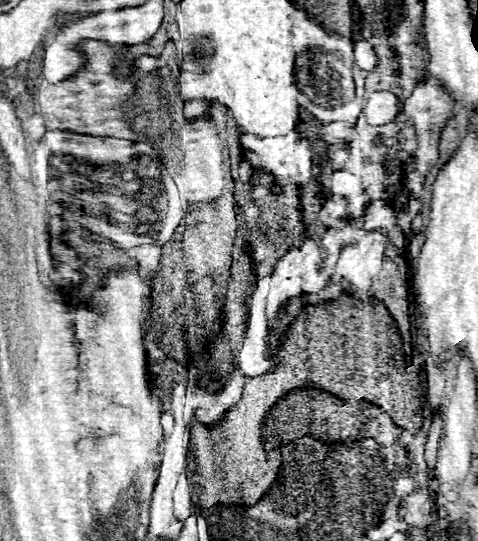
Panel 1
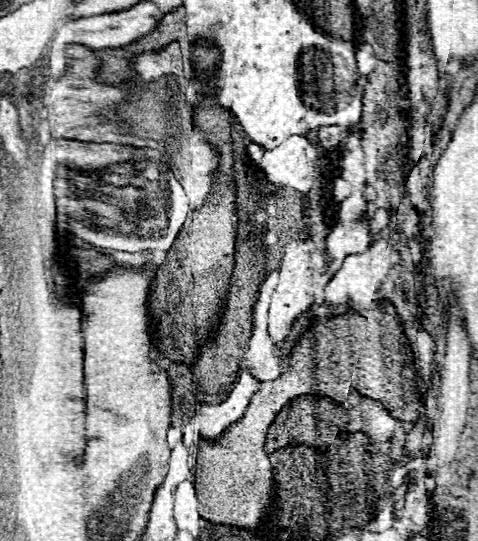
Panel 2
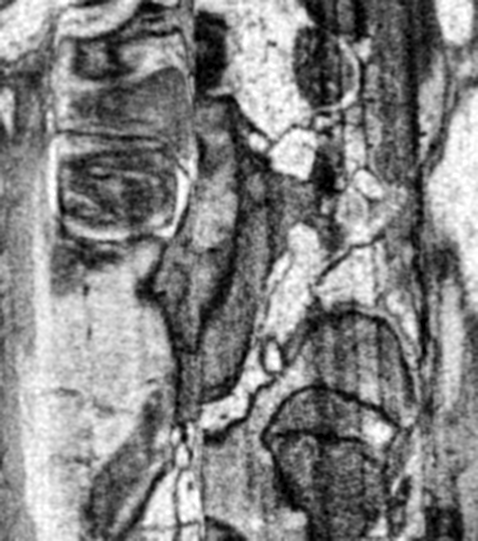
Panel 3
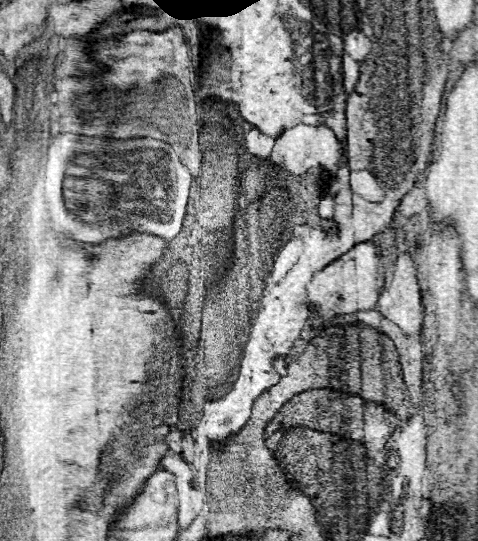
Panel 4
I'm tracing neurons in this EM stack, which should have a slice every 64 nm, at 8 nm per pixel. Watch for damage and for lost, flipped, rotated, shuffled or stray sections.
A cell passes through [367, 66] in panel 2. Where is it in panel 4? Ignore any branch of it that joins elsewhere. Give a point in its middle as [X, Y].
[357, 45]

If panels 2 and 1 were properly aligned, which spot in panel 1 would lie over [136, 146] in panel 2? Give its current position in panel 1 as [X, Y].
[132, 141]

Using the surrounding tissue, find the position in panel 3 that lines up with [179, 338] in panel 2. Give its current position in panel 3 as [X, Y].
[182, 329]

